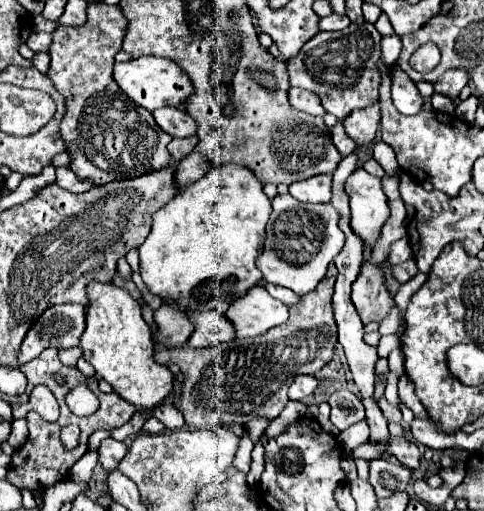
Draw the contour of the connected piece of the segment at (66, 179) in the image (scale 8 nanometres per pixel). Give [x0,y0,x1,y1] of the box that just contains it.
[54,167,92,193]

